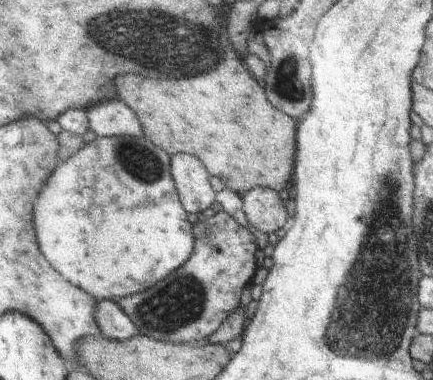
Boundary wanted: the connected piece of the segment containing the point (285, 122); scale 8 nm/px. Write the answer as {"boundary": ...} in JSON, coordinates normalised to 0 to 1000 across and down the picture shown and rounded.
{"boundary":[[[520,145],[497,176],[497,197],[409,218],[358,218],[321,197],[275,197],[266,224],[275,255],[321,303],[339,366],[381,403],[450,408],[538,508],[554,513],[580,492],[621,492],[644,508],[677,461],[681,318],[630,287],[554,153]]]}

